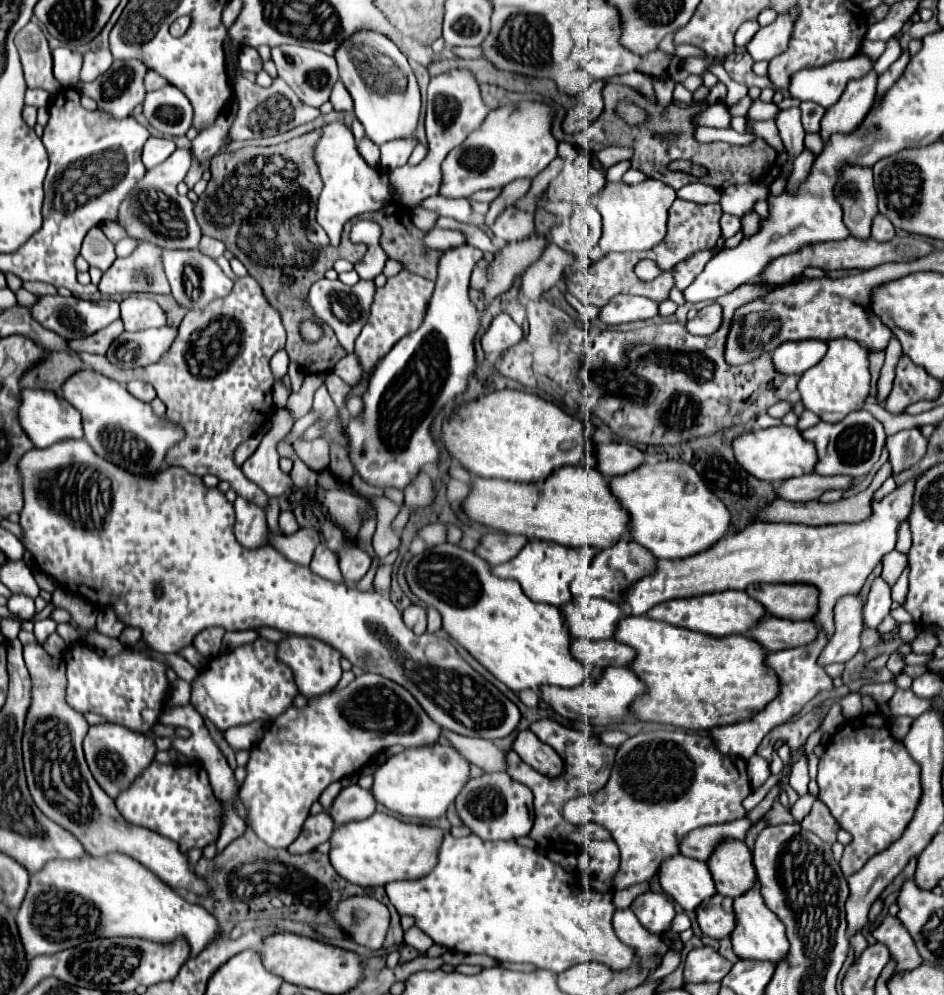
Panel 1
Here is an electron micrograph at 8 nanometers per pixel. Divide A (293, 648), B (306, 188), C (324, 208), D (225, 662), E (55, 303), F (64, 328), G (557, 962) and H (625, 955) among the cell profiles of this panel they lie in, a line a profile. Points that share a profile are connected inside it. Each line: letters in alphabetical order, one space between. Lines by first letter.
A
B
C
D
E F
G H

